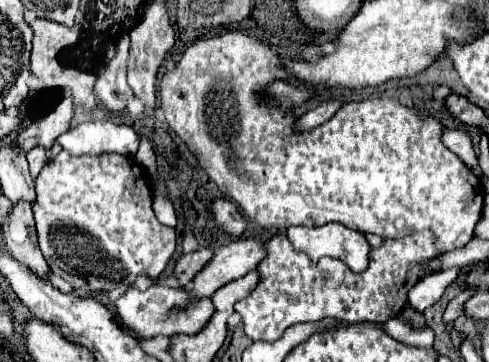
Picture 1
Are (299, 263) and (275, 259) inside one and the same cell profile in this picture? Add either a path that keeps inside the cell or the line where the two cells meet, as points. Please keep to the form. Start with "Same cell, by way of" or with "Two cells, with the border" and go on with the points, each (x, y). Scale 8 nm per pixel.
Same cell, by way of (282, 257)

